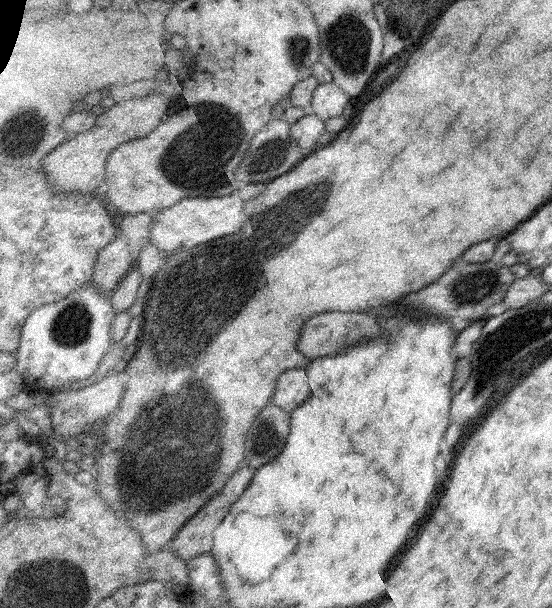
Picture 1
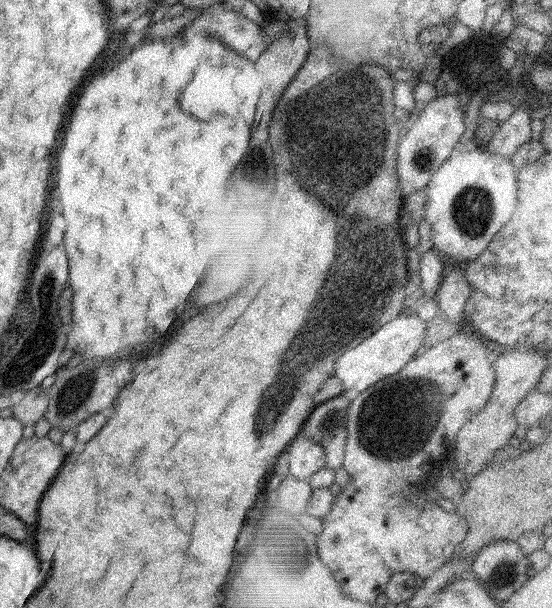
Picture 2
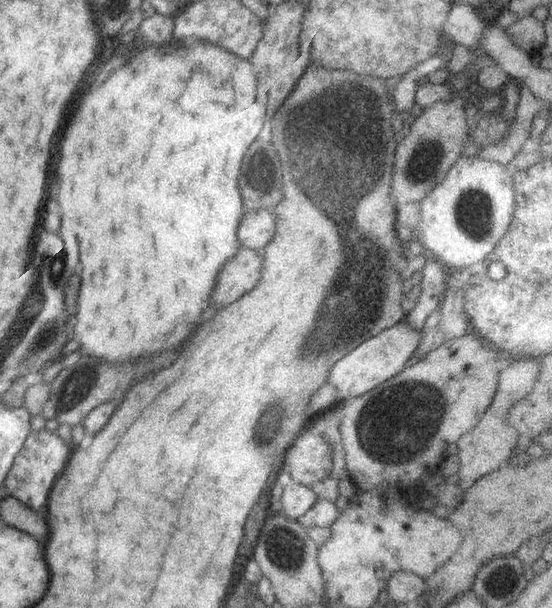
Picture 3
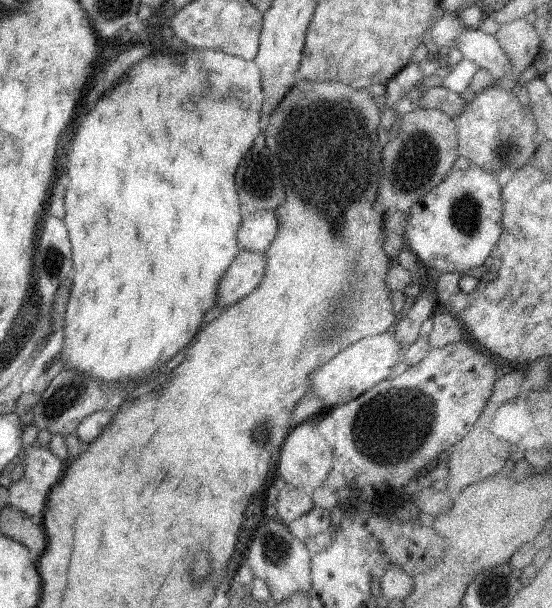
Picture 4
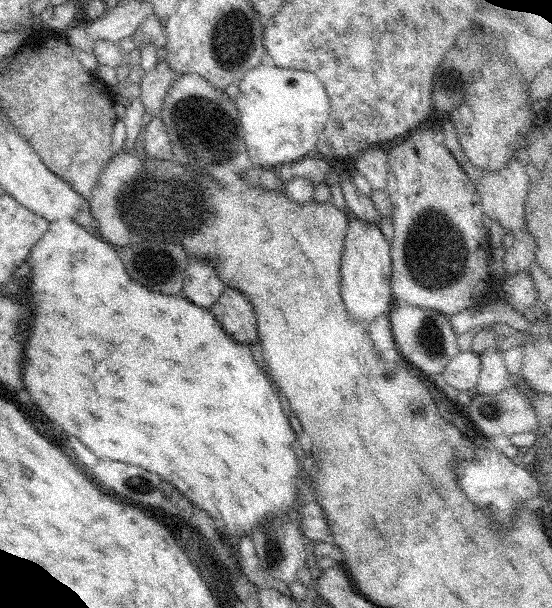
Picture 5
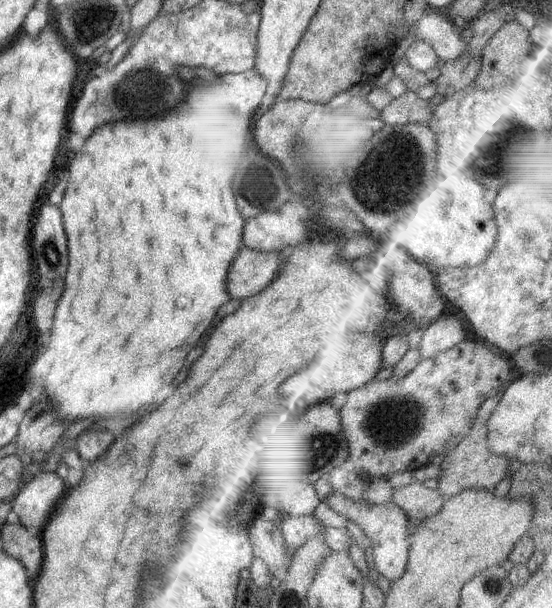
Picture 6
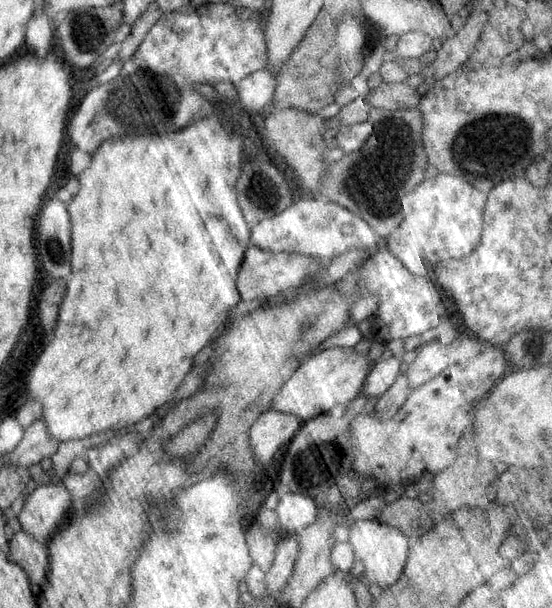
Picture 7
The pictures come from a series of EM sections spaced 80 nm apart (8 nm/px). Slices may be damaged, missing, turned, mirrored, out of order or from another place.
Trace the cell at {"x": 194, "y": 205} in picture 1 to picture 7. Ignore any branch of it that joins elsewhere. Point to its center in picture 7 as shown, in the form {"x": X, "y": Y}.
{"x": 337, "y": 376}

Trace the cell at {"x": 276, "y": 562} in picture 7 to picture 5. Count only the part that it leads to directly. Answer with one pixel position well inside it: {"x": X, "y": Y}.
{"x": 494, "y": 376}

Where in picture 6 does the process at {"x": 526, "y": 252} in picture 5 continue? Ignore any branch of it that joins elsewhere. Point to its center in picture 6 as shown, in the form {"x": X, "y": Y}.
{"x": 419, "y": 502}

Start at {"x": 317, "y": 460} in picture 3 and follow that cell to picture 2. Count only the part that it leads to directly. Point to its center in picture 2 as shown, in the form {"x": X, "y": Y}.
{"x": 306, "y": 458}

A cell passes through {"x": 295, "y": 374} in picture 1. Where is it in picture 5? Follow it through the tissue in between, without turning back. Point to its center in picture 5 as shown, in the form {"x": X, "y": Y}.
{"x": 202, "y": 285}

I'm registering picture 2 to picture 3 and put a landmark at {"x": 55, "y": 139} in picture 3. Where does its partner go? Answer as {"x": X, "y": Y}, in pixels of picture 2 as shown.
{"x": 57, "y": 145}

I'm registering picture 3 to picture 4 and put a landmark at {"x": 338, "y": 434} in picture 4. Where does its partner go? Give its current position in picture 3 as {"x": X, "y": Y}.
{"x": 344, "y": 430}

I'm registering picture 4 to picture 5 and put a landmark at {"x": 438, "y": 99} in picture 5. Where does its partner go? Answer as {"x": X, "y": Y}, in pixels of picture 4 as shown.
{"x": 531, "y": 364}

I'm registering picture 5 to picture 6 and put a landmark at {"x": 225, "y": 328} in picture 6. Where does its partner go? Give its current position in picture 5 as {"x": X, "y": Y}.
{"x": 273, "y": 355}

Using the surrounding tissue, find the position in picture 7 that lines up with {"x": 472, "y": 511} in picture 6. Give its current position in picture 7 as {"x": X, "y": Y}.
{"x": 472, "y": 525}

